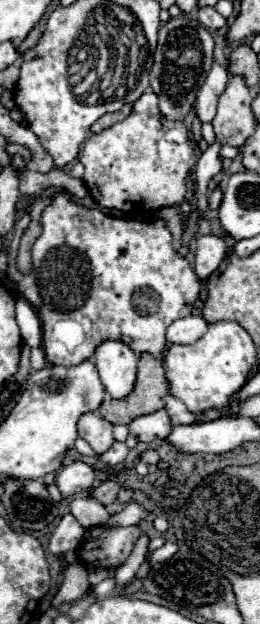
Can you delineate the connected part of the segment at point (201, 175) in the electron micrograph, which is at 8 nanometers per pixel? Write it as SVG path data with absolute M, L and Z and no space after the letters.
M214 142L196 164L196 210L200 216L208 210L208 180L212 180L222 170L222 158L218 156L218 150L220 144Z

